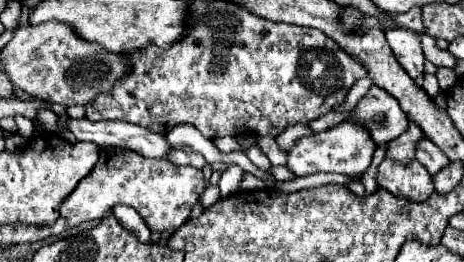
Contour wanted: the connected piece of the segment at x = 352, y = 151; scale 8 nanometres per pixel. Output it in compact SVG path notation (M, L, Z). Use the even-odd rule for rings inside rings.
M344 121L332 129L326 129L322 133L306 135L294 141L294 145L288 149L288 169L298 175L312 175L312 173L346 173L346 175L362 175L374 155L376 145L372 145L370 135L352 121Z

